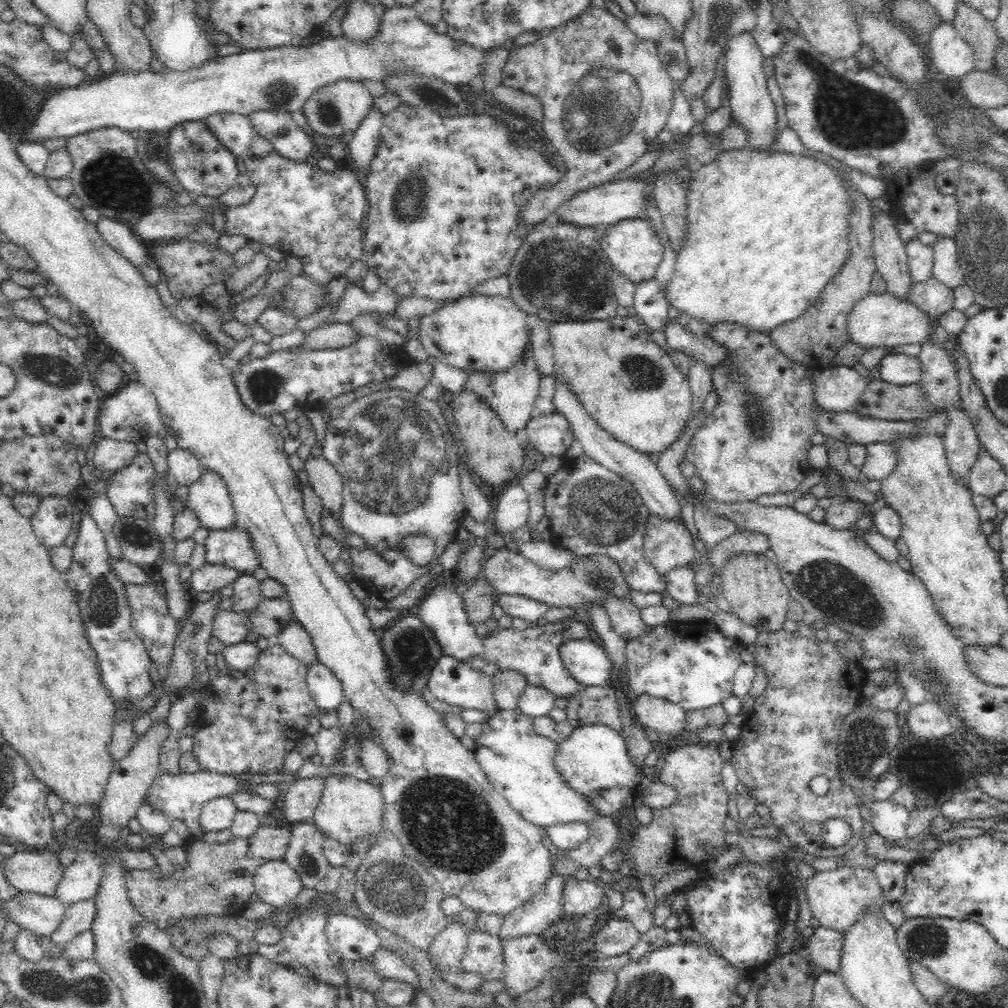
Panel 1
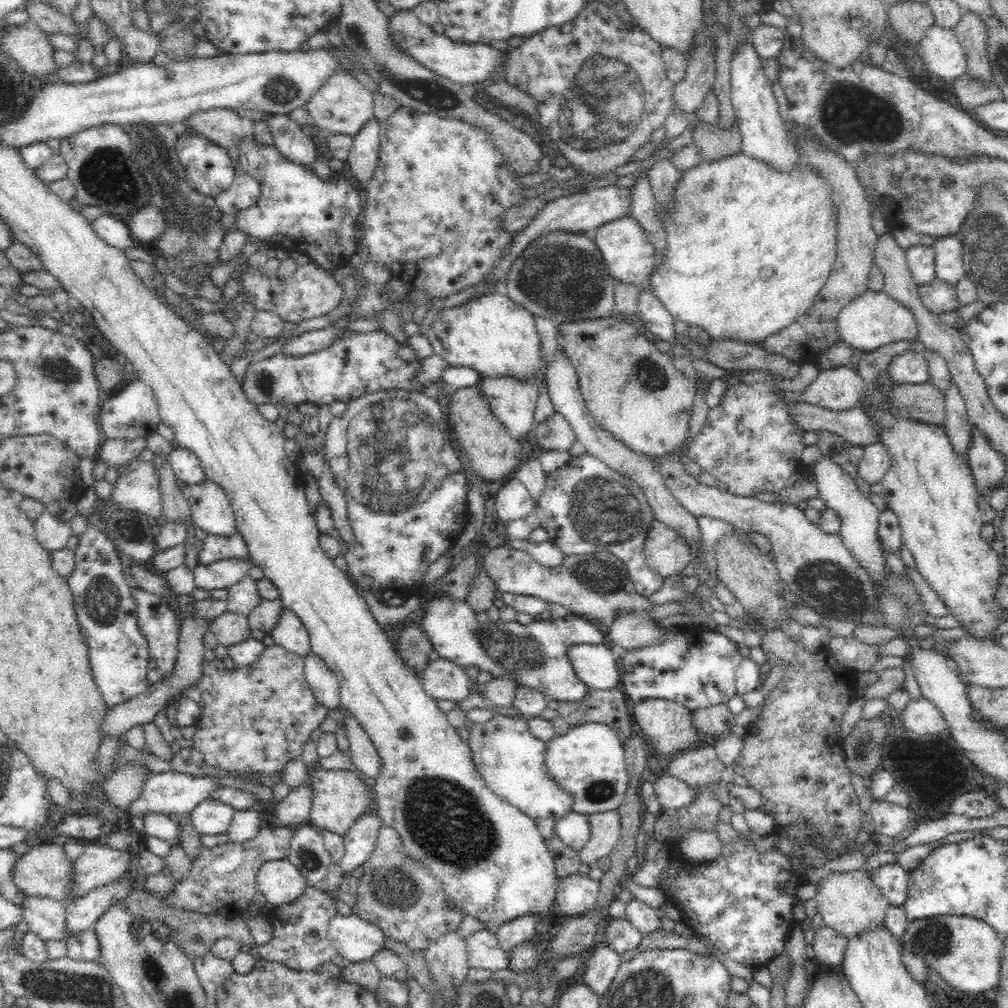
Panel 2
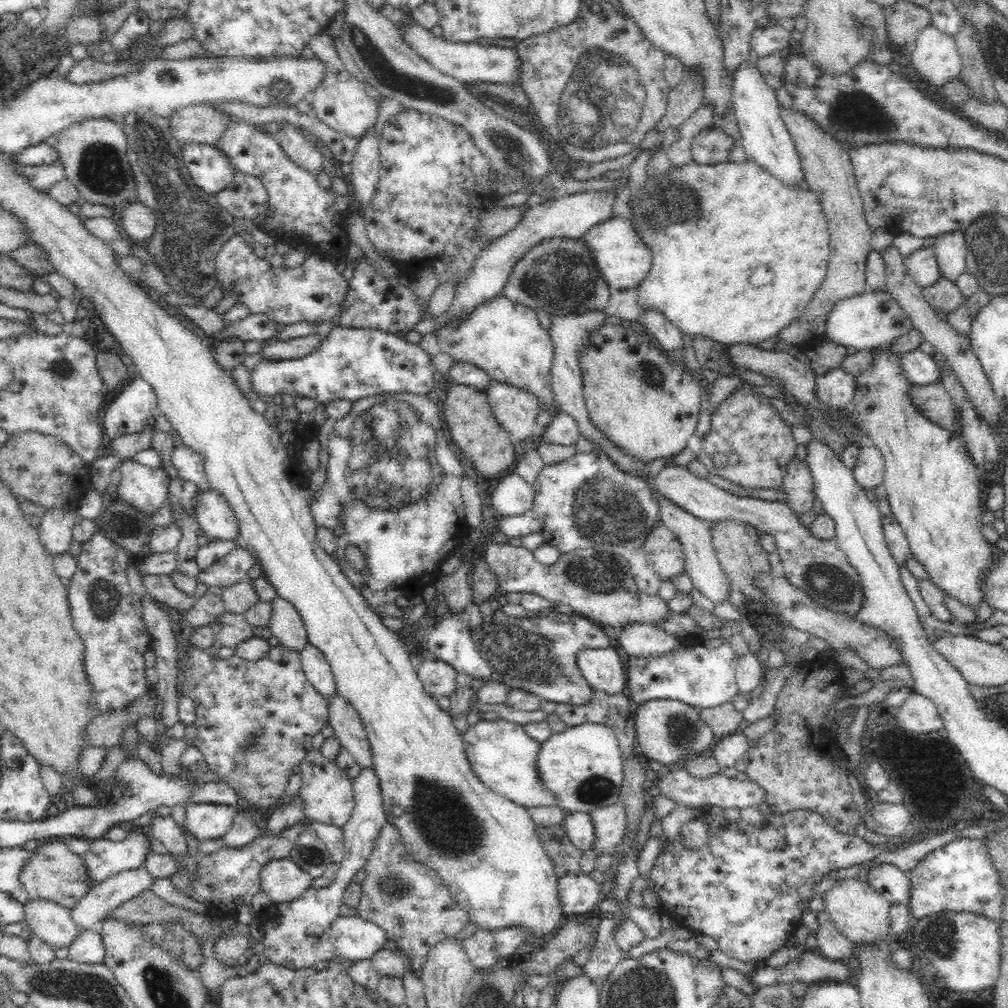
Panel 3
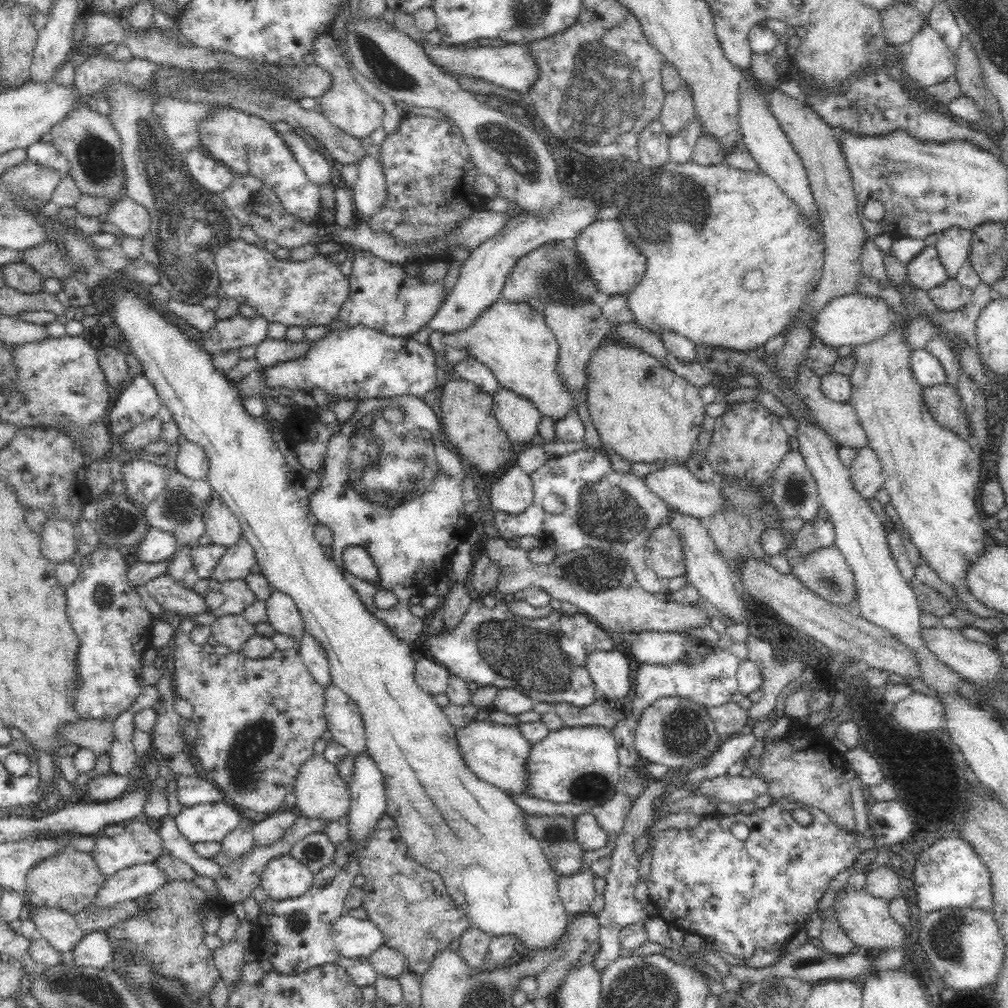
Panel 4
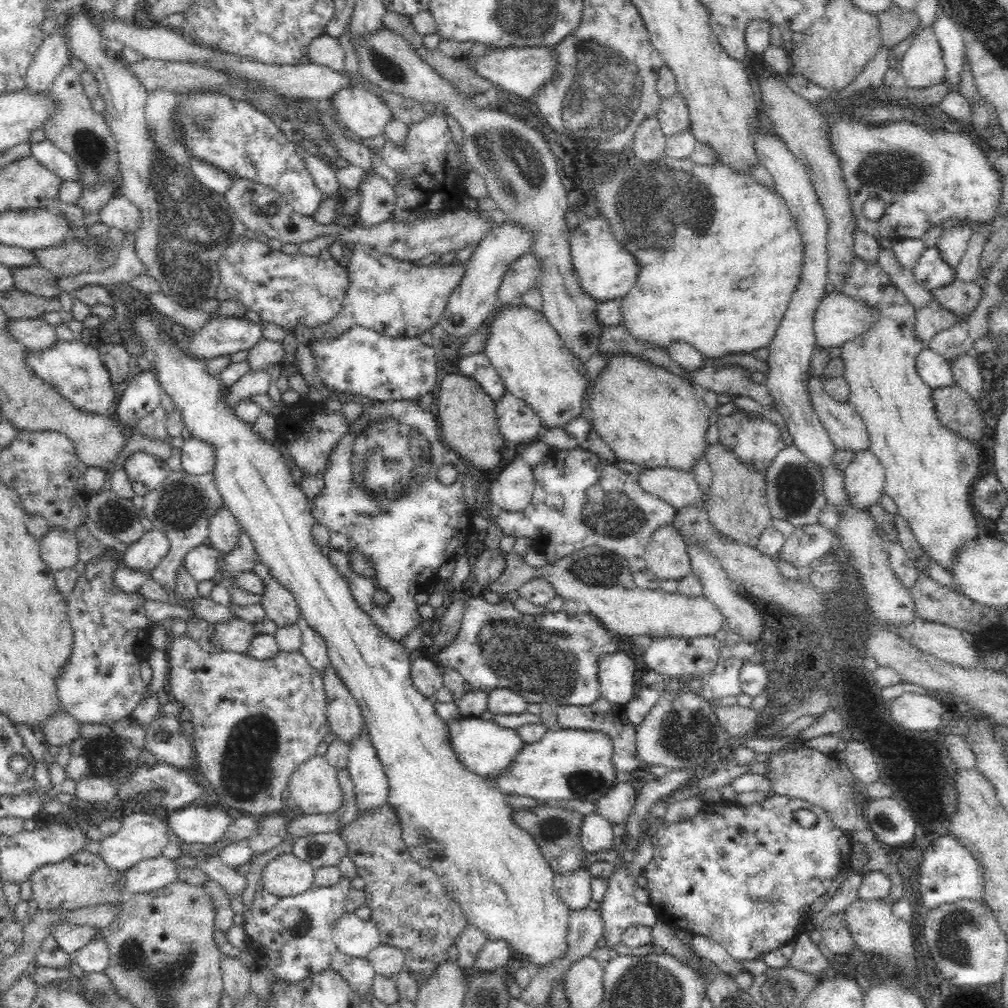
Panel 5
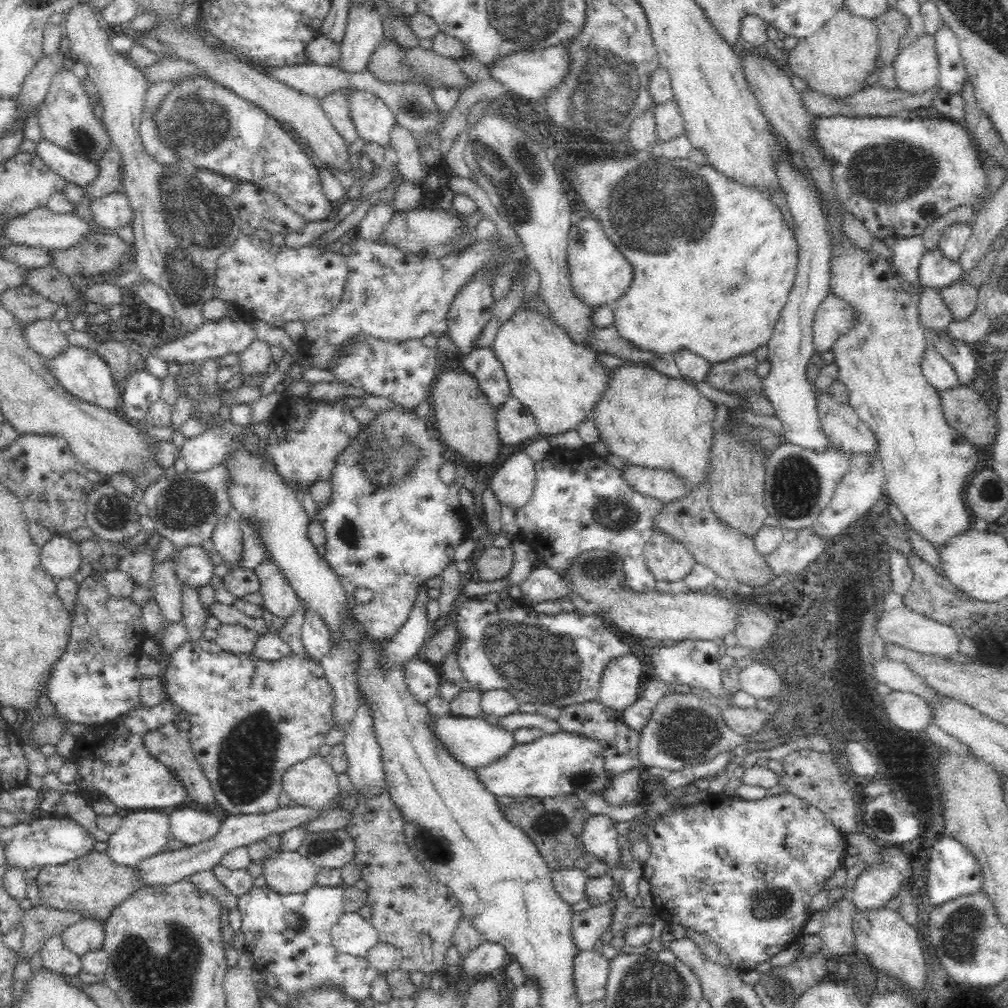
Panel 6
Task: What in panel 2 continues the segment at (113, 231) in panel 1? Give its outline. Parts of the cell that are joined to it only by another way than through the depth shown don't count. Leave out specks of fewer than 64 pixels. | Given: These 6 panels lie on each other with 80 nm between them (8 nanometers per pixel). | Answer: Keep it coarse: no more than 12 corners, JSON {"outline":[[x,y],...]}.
{"outline":[[100,215],[91,222],[110,246],[126,252],[140,246],[125,219]]}

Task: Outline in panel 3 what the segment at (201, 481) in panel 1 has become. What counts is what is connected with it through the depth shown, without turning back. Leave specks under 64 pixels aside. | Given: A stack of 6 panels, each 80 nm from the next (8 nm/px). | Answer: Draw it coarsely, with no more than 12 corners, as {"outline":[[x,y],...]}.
{"outline":[[200,489],[194,517],[208,539],[237,540],[229,502]]}

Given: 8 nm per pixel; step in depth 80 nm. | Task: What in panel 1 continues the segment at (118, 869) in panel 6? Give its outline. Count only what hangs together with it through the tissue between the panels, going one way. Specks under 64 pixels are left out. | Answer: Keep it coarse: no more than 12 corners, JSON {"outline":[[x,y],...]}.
{"outline":[[60,851],[15,852],[3,874],[19,892],[52,897]]}

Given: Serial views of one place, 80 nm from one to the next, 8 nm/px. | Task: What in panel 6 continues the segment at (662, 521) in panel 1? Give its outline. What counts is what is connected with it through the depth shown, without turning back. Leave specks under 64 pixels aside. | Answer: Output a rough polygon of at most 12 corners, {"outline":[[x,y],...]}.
{"outline":[[655,529],[644,551],[657,580],[678,581],[695,558],[667,532]]}

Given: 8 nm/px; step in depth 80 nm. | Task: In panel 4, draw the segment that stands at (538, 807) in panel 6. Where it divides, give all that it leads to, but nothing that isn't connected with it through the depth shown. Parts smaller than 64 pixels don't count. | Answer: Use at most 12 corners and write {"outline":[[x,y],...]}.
{"outline":[[526,815],[558,876],[581,871],[572,817]]}

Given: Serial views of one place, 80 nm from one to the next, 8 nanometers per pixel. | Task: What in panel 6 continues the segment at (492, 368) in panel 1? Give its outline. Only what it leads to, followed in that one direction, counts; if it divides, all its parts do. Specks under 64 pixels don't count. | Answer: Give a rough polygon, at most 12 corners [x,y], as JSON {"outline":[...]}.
{"outline":[[519,307],[490,346],[545,435],[608,385],[598,351]]}

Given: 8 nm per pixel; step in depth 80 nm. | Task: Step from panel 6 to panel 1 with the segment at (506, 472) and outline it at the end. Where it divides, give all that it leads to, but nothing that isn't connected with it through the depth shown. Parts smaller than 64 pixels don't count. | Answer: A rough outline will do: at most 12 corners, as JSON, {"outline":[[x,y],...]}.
{"outline":[[510,483],[494,509],[493,524],[461,523],[482,540],[526,525],[528,495]]}

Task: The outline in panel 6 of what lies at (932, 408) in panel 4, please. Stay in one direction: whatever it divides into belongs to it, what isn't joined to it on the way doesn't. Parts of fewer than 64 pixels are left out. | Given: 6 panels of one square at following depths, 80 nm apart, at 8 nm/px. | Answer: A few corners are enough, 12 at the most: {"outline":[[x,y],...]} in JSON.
{"outline":[[959,384],[940,391],[944,419],[978,449],[995,442],[997,416]]}

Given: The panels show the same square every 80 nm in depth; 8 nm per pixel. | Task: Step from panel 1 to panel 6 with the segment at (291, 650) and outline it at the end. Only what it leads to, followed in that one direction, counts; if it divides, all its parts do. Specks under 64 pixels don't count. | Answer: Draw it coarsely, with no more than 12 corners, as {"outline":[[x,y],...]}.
{"outline":[[270,559],[253,570],[266,615],[287,621],[299,605]]}

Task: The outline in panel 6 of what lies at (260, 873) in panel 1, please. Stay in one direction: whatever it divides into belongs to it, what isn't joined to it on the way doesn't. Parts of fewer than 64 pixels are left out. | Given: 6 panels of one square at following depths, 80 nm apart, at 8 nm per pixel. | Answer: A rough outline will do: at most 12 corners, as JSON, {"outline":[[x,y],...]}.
{"outline":[[298,852],[264,864],[266,887],[282,896],[315,886],[321,870]]}

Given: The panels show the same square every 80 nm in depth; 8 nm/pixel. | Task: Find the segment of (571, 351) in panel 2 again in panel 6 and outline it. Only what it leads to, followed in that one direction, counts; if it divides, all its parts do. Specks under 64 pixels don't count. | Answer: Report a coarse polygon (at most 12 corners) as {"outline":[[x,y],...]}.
{"outline":[[626,361],[593,407],[627,464],[709,477],[715,406]]}

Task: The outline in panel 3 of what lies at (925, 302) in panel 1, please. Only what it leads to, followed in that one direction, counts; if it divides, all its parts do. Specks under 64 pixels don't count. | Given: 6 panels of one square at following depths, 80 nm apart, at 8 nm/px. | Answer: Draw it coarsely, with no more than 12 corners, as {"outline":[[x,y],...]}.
{"outline":[[942,276],[921,289],[936,311],[952,312],[965,301],[956,283]]}

